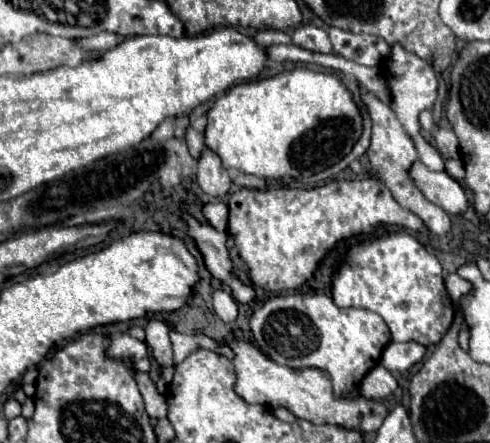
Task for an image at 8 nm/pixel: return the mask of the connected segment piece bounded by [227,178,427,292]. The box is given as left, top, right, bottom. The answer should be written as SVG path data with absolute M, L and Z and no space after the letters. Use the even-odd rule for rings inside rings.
M377 178L331 180L311 190L241 188L229 198L227 234L233 238L249 270L251 284L265 292L295 290L303 286L339 240L371 234L379 226L401 226L417 234L427 232L423 220L401 208L393 200L391 190Z

